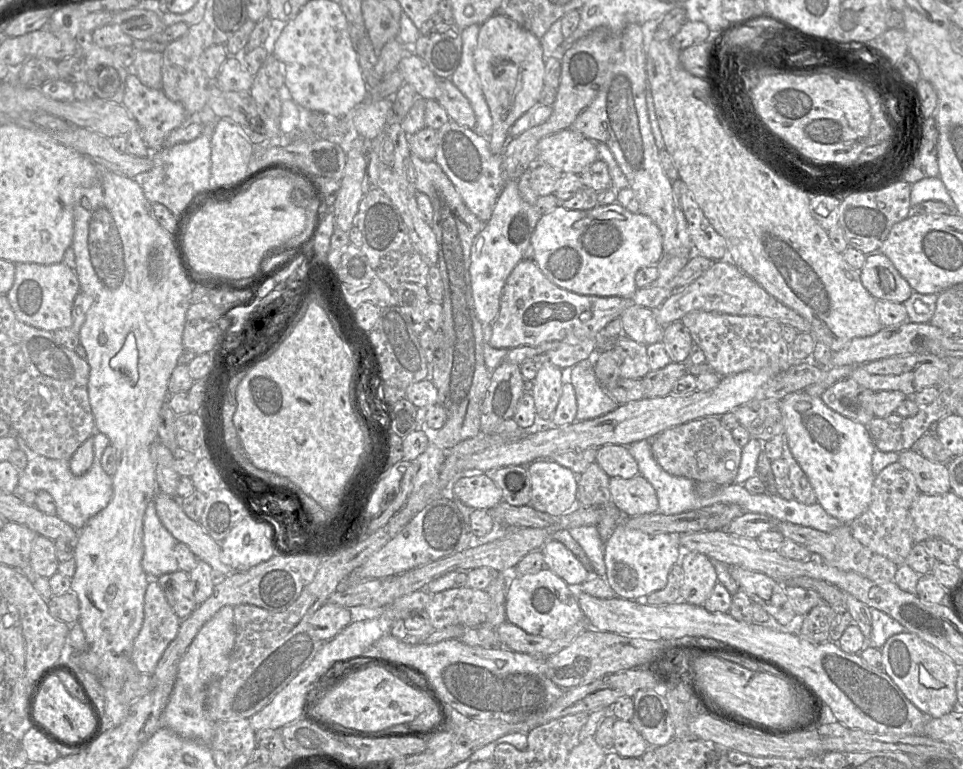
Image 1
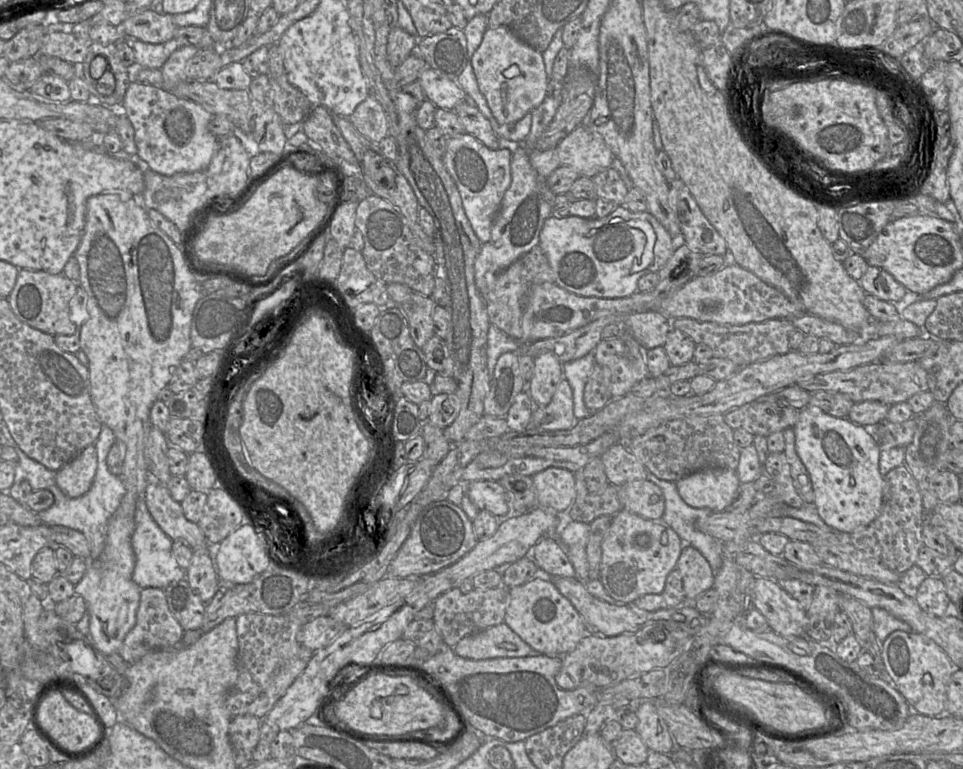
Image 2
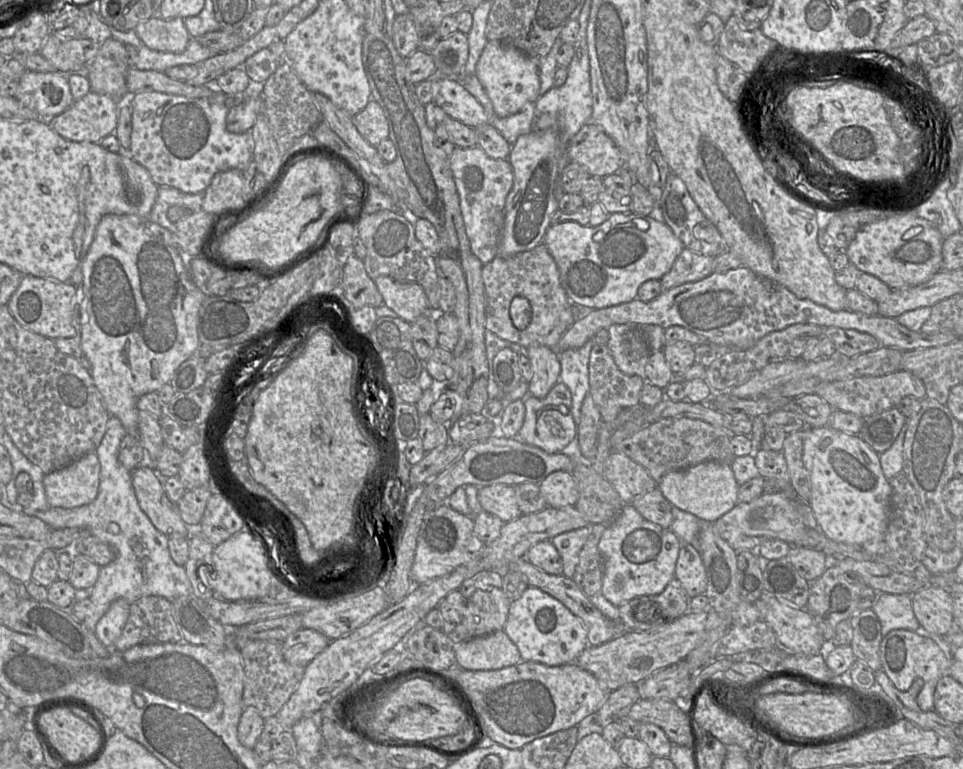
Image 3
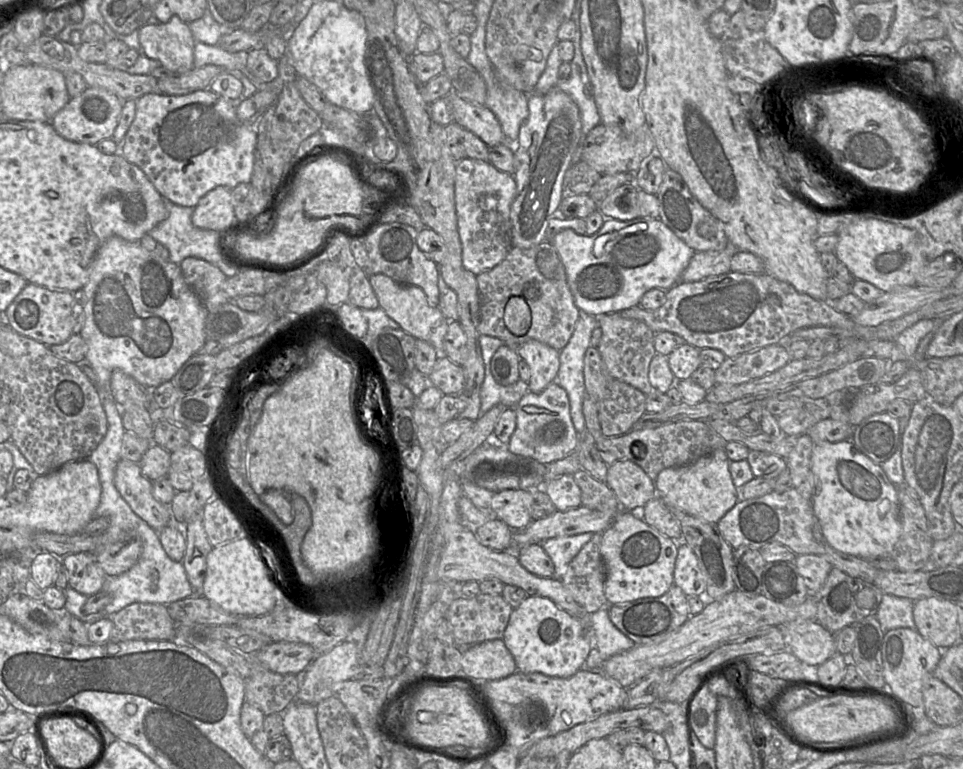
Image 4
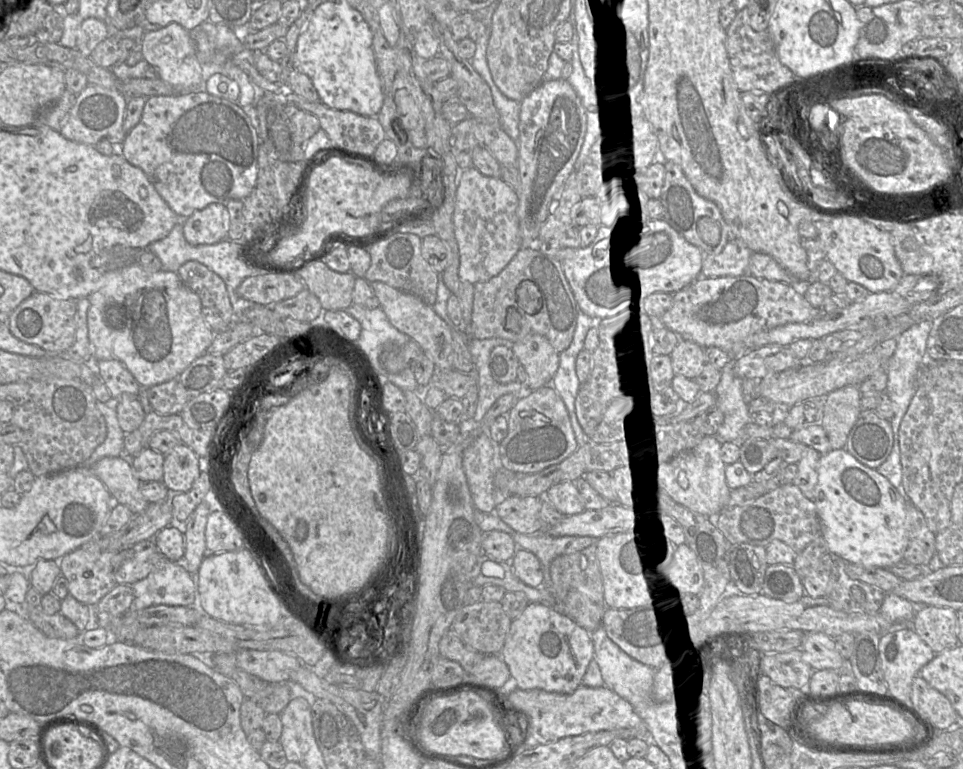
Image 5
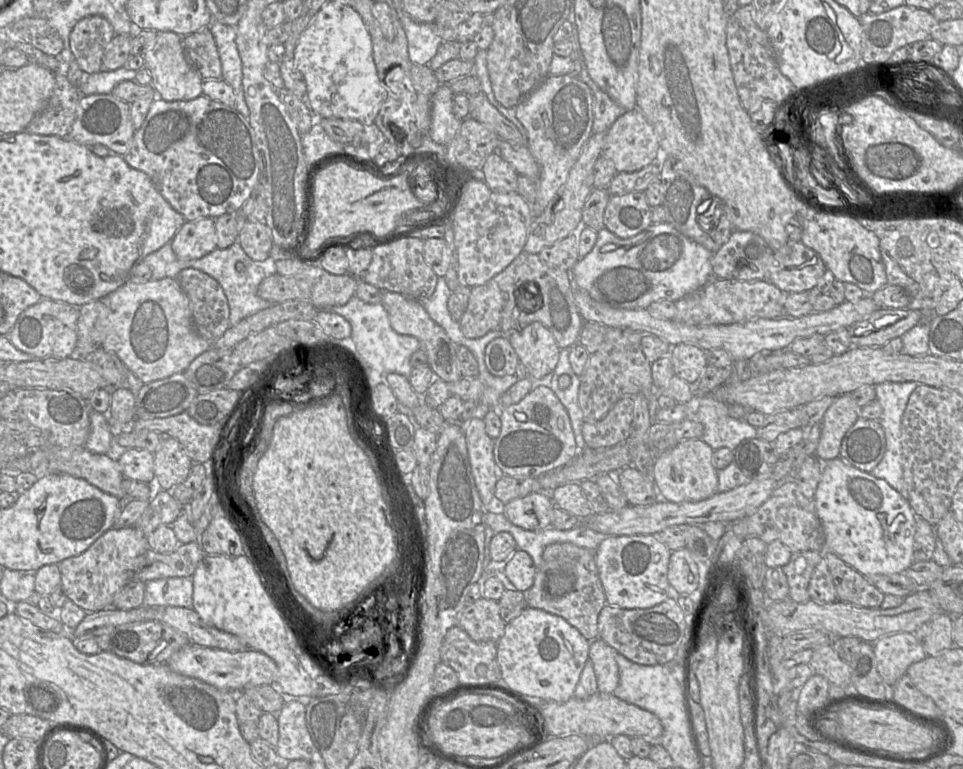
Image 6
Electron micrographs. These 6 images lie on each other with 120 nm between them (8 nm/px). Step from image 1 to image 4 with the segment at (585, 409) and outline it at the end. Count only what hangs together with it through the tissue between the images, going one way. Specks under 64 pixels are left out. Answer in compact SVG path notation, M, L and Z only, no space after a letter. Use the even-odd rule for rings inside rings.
M580 311L568 343L559 351L560 364L555 383L568 395L570 416L578 433L586 428L582 410L583 399L586 396L583 374L584 355L590 347L591 335L596 327L599 327L598 318Z

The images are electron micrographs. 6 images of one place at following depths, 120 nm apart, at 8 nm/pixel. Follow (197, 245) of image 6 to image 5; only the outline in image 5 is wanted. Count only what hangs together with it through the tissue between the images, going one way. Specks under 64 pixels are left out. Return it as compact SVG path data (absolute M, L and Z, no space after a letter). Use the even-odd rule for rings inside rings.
M213 203L184 220L183 235L191 245L216 244L227 239L229 224L226 206Z

